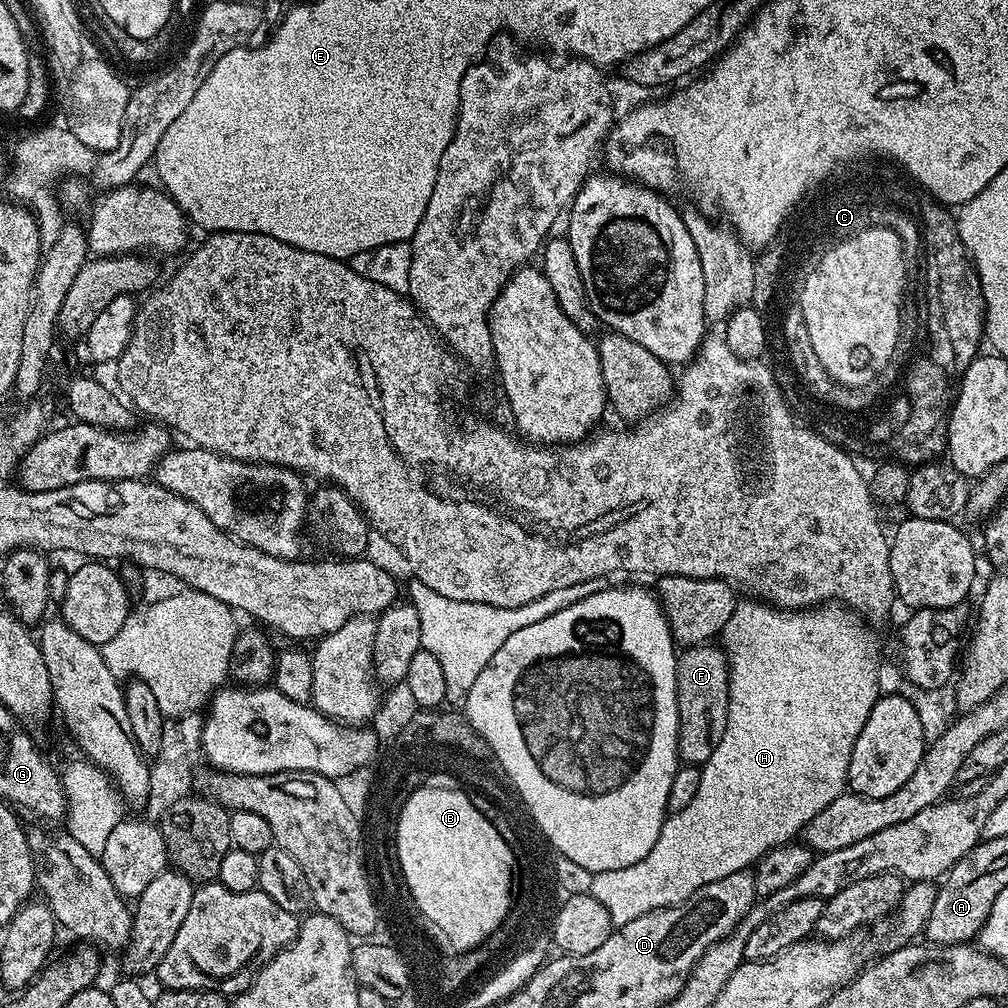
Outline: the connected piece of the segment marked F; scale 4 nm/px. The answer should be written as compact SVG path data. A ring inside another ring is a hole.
M715 643L693 644L685 647L676 658L676 697L680 711L678 750L680 759L688 766L703 766L718 750L726 730L730 690L728 666L730 657L723 647Z

